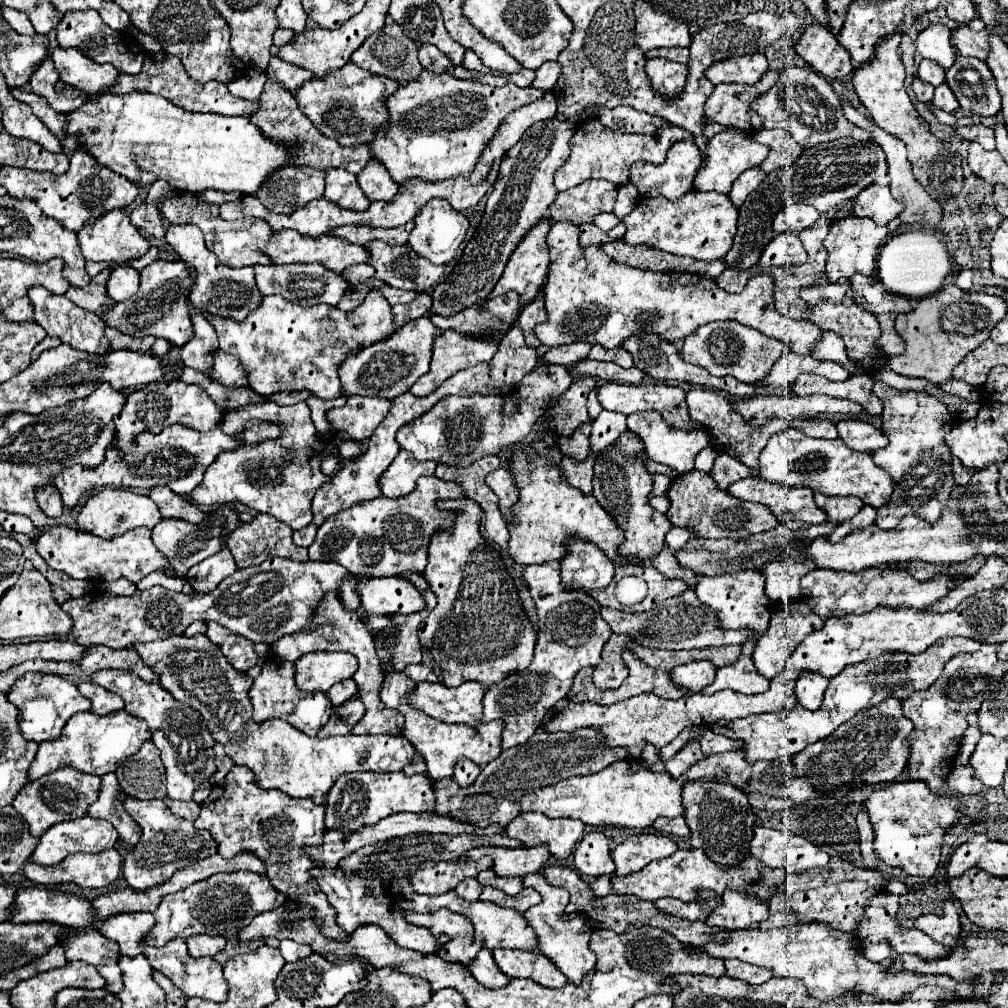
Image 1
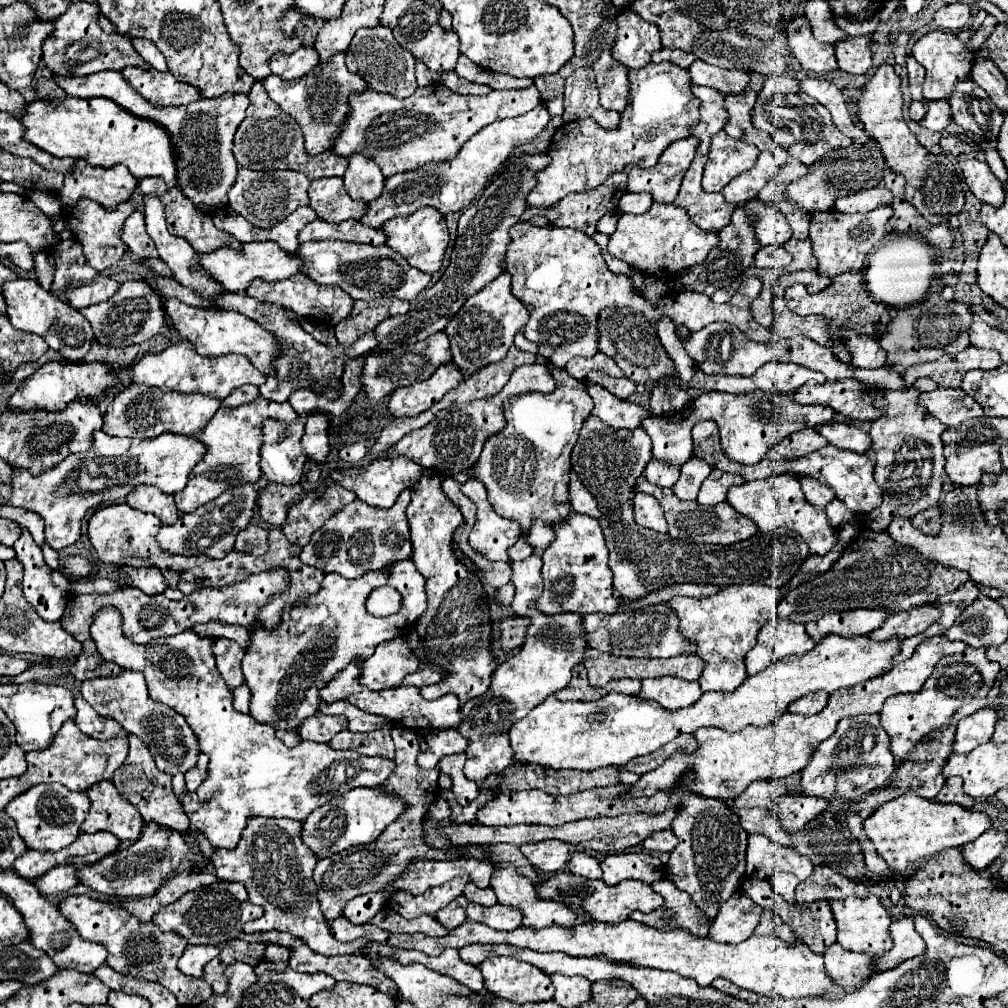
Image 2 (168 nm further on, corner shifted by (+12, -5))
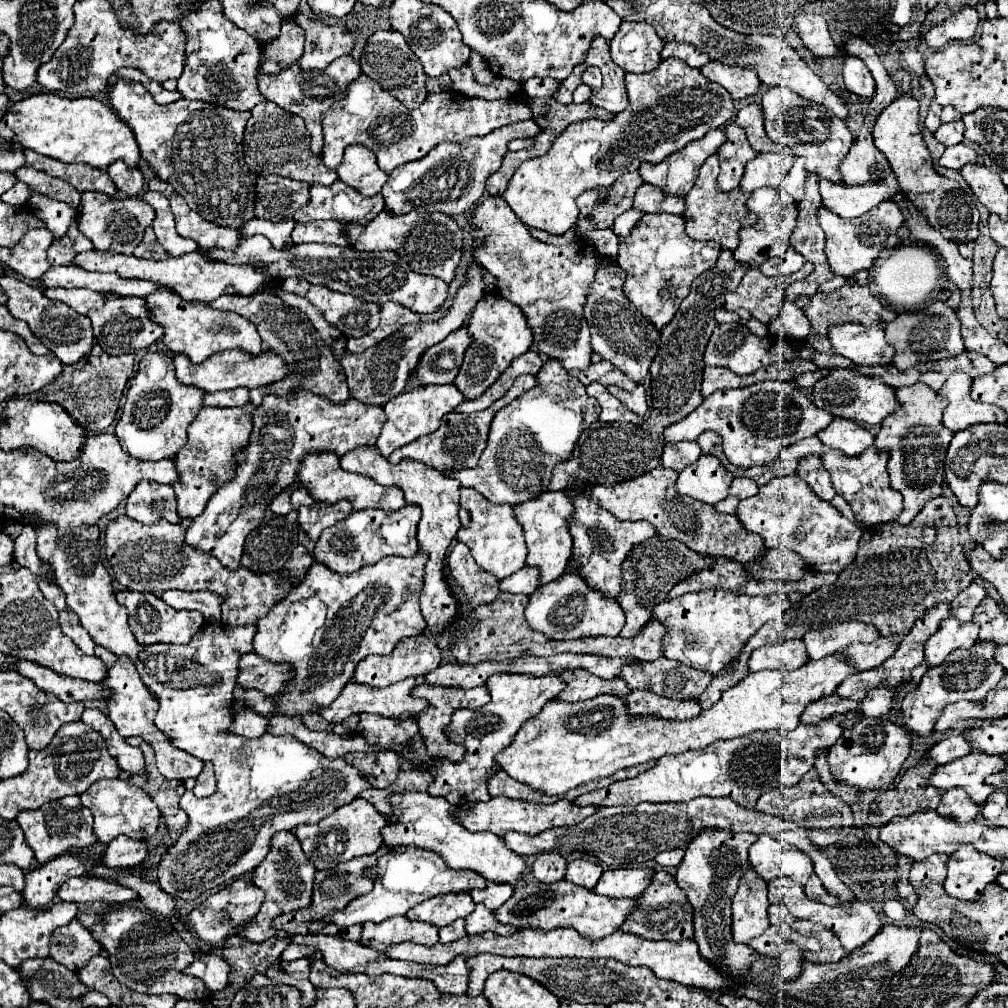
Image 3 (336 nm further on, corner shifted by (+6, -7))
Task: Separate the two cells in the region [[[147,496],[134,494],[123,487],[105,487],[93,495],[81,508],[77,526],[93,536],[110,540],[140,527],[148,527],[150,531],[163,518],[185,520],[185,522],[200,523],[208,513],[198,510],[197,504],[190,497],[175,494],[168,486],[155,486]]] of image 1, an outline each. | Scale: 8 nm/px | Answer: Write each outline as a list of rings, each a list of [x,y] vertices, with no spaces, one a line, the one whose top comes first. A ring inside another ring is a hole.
[[[155,486],[150,489],[148,498],[159,507],[163,518],[185,520],[185,522],[200,523],[208,513],[198,510],[197,504],[190,497],[175,494],[168,486]]]
[[[105,487],[93,495],[81,508],[77,526],[93,536],[110,540],[140,527],[148,527],[150,531],[163,519],[159,507],[147,496],[134,494],[123,487]]]

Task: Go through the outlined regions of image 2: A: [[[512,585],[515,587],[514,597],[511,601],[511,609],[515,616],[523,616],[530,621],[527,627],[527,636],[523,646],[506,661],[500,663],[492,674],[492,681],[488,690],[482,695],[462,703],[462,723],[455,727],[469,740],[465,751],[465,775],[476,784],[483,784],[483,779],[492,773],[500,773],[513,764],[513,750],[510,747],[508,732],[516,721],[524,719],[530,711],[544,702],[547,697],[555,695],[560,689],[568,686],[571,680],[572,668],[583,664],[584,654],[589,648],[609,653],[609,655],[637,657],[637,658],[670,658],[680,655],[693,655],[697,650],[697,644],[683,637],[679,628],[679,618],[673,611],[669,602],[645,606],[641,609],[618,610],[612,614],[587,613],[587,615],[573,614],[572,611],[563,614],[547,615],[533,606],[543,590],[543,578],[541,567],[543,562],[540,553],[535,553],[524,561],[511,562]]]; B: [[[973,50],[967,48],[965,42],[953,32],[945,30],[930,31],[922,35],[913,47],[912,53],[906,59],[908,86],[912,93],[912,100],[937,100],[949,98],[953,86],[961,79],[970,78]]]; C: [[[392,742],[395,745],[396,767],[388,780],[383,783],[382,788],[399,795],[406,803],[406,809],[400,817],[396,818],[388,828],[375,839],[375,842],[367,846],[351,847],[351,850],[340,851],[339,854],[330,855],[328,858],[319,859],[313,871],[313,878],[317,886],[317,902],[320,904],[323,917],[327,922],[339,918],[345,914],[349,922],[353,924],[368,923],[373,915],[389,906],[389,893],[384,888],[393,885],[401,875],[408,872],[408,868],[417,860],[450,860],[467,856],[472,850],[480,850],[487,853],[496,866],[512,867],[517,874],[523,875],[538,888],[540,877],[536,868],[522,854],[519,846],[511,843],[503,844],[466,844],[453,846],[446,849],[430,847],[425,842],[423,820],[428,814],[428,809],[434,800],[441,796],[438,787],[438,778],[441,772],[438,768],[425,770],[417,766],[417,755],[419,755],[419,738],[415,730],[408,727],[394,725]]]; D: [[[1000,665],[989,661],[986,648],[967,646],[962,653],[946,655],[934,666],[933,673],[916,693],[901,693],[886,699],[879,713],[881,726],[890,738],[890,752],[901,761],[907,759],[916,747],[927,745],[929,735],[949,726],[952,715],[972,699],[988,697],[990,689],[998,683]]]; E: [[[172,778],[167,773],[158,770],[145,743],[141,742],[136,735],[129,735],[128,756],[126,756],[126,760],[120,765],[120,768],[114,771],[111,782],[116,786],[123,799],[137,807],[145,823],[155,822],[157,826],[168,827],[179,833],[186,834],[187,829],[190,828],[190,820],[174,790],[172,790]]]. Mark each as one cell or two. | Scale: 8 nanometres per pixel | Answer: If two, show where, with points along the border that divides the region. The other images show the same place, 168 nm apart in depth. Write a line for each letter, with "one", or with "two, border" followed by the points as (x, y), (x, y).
A: two, border (583, 616), (582, 625), (586, 632), (588, 648)
B: two, border (910, 56), (924, 70), (922, 94), (925, 97)
C: two, border (383, 890), (374, 890), (354, 896), (344, 906), (344, 912)
D: one
E: one

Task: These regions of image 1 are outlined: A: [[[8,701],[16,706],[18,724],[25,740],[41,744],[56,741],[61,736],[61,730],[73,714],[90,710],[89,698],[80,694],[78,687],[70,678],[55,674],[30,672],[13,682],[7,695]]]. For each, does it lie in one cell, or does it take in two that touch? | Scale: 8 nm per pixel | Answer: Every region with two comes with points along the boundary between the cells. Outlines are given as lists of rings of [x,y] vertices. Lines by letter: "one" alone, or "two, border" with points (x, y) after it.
A: one

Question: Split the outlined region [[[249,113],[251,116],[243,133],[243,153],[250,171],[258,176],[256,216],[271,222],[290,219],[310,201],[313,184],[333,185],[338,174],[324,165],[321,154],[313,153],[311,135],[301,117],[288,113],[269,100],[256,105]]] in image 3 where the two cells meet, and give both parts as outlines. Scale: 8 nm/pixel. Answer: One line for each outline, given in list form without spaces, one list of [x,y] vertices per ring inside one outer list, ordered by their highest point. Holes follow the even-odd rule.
[[[264,100],[263,103],[256,105],[249,113],[251,116],[248,122],[246,122],[243,133],[243,153],[244,160],[252,173],[256,176],[279,175],[280,177],[293,179],[293,181],[310,184],[311,186],[313,184],[333,185],[334,181],[338,180],[336,171],[324,165],[321,154],[313,153],[311,149],[311,135],[301,117],[288,113],[269,100]]]
[[[279,175],[258,176],[255,213],[271,222],[290,219],[310,201],[310,184]]]

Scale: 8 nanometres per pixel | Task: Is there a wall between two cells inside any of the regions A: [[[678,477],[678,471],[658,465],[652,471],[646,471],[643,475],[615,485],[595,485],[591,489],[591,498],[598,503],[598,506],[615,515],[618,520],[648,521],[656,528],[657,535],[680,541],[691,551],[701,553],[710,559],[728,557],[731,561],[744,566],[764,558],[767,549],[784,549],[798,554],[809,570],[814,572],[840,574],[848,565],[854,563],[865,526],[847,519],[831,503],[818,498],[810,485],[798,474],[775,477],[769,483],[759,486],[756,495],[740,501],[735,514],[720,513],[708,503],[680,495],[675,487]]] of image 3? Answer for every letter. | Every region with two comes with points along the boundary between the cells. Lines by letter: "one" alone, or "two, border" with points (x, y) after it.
A: two, border (735, 513), (739, 522), (750, 532), (757, 534), (767, 548)

